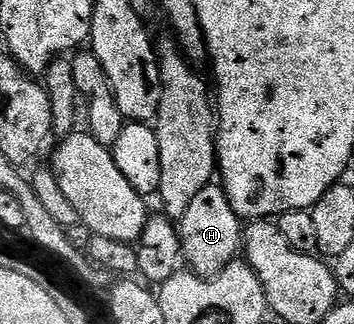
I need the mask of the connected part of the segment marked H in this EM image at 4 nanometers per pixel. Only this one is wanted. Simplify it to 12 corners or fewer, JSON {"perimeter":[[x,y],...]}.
{"perimeter":[[204,187],[178,222],[183,258],[215,277],[237,258],[241,218]]}

